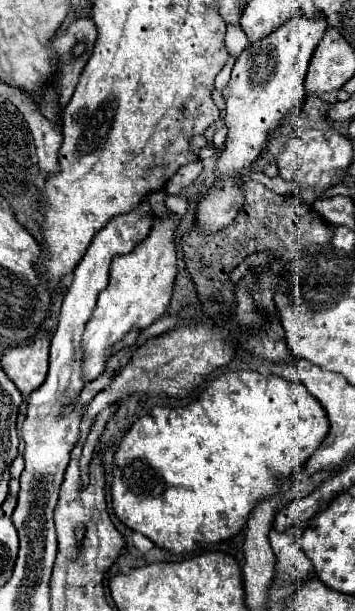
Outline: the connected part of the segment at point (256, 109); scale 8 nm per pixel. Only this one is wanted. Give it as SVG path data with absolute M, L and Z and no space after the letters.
M307 16L289 18L283 24L283 28L275 30L267 38L261 38L259 42L249 44L239 54L239 60L233 66L227 90L223 90L223 96L225 96L225 102L227 102L227 110L225 110L227 138L225 138L225 146L223 146L221 156L219 156L217 166L215 166L215 184L211 186L211 190L207 194L203 194L203 198L197 202L197 208L195 208L199 230L203 234L217 232L217 230L229 226L235 220L237 212L243 206L243 188L239 186L241 184L241 174L245 170L249 170L253 166L253 162L263 154L269 136L283 124L283 118L289 113L302 110L305 101L304 81L307 66L309 66L311 54L313 54L315 46L319 44L325 28L327 28L325 18L315 18L315 20L307 20Z

